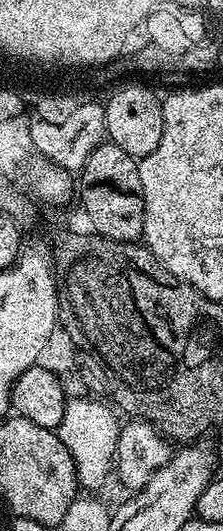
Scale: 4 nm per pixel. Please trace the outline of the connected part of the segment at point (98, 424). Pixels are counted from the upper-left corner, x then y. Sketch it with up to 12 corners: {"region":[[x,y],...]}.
{"region":[[70,398],[57,430],[78,484],[97,491],[121,425],[95,399]]}

